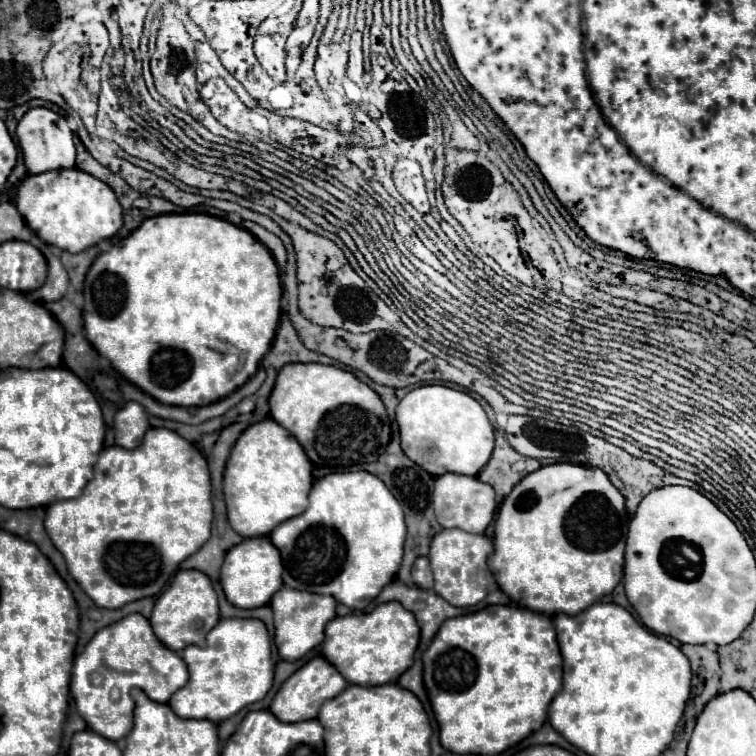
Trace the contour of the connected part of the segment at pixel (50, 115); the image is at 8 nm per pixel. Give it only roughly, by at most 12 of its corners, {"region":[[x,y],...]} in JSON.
{"region":[[29,109],[17,139],[29,173],[75,167],[63,115]]}

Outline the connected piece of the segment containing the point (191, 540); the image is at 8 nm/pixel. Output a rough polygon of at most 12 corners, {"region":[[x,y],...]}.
{"region":[[151,427],[45,529],[105,609],[211,535],[209,463]]}

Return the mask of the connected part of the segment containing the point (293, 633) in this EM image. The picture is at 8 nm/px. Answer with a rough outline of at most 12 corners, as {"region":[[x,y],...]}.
{"region":[[283,585],[275,645],[297,661],[319,647],[337,601]]}

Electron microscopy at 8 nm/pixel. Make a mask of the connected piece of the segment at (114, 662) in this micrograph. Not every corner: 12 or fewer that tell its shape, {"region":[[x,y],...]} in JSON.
{"region":[[141,613],[99,629],[71,695],[91,731],[119,741],[133,687],[167,703],[187,679]]}

